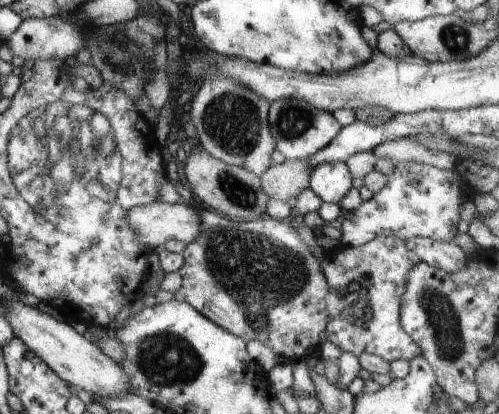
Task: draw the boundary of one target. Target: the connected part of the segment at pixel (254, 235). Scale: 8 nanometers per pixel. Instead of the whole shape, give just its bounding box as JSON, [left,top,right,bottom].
[175,210,332,362]

